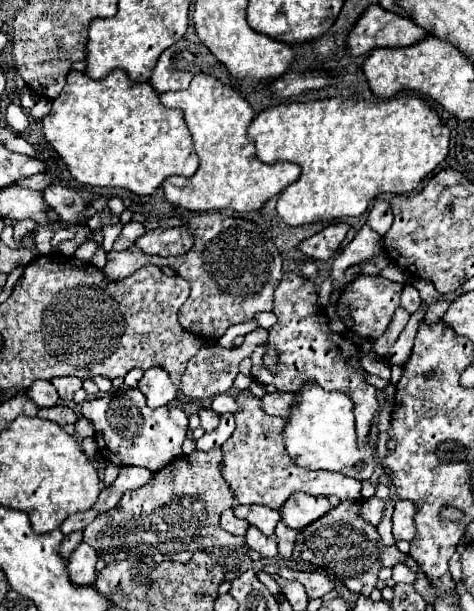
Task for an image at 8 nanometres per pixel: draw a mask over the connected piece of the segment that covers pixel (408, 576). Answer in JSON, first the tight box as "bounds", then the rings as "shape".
{"bounds":[393,563,418,584],"shape":[[[404,563],[397,564],[397,566],[393,568],[393,580],[395,580],[396,583],[413,584],[417,579],[417,577],[418,577],[418,574],[413,572]]]}

